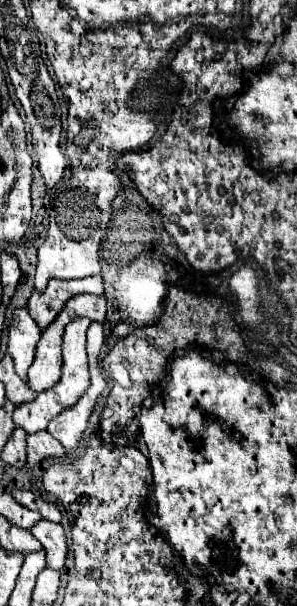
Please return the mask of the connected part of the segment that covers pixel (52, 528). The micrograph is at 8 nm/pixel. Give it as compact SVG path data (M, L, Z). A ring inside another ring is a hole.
M41 519L39 523L33 525L31 533L41 541L41 545L47 551L47 567L61 571L67 559L67 539L65 539L63 527Z

